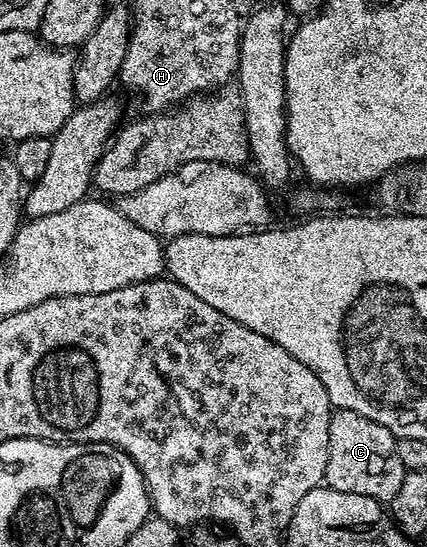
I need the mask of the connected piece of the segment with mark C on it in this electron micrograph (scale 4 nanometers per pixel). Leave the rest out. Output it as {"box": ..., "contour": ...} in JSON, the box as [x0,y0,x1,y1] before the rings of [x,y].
{"box":[324,410,407,501],"contour":[[[334,410],[327,429],[327,469],[324,486],[339,493],[359,493],[378,501],[391,501],[403,485],[407,469],[397,456],[398,438],[363,413]]]}

